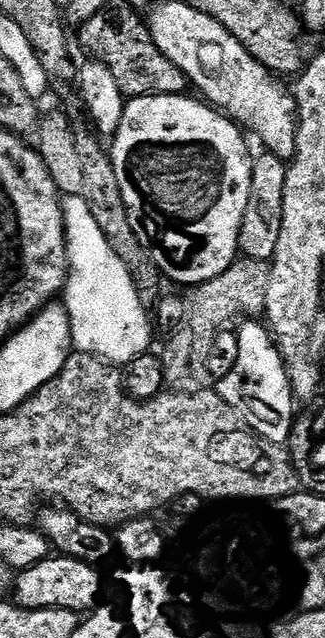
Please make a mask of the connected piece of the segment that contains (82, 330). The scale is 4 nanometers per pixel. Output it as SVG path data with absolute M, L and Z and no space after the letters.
M81 195L62 199L66 226L66 248L70 258L69 277L63 288L62 301L69 315L73 348L81 354L97 355L106 362L125 366L149 352L154 327L148 309L140 301L139 291L132 281L124 261L112 253L108 237L100 233L96 217L92 217L88 201Z

